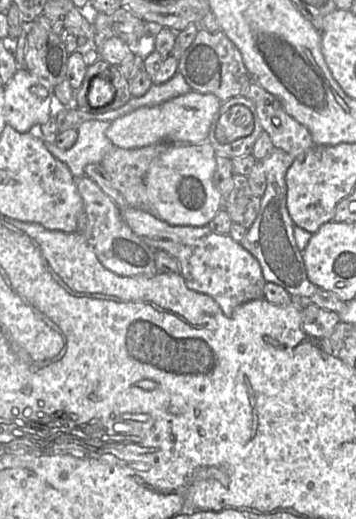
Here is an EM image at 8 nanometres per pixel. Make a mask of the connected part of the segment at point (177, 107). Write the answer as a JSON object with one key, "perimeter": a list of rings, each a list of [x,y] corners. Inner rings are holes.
{"perimeter":[[[191,90],[155,106],[140,107],[111,122],[106,136],[114,146],[132,149],[160,142],[198,144],[207,140],[221,100],[213,94]]]}

